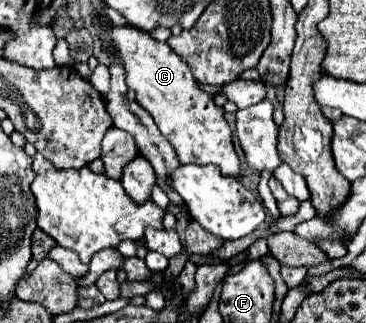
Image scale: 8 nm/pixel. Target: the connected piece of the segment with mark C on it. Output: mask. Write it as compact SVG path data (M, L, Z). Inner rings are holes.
M92 16L92 26L96 28L108 58L124 62L128 88L136 92L136 102L150 112L162 136L174 146L180 164L218 164L224 174L238 176L240 160L232 146L224 112L214 104L210 94L198 88L188 64L182 62L168 44L154 40L148 32L138 30L132 24L116 26L110 18Z

